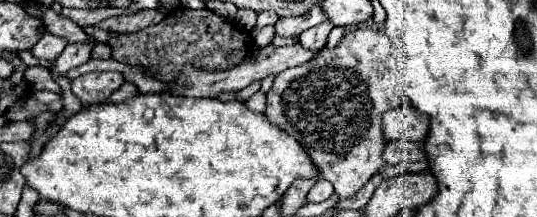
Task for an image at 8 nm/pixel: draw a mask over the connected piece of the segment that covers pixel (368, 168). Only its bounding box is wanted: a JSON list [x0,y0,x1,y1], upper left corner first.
[267,29,407,199]

